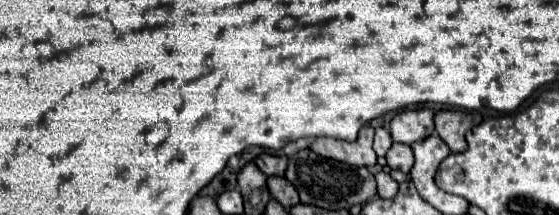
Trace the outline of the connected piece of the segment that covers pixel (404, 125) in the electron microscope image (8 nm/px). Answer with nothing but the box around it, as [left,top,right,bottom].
[390,108,434,144]

